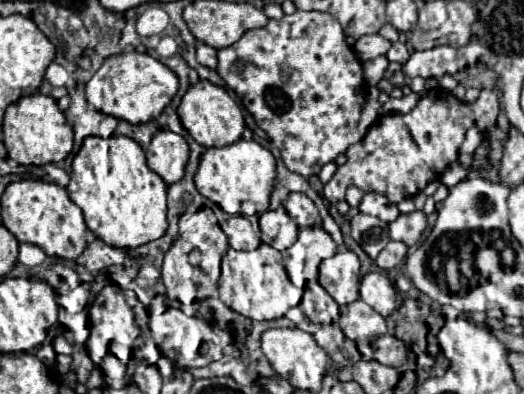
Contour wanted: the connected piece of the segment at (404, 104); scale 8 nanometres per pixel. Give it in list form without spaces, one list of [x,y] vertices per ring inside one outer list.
[[[412,92],[408,96],[404,96],[404,98],[390,98],[382,108],[384,108],[386,114],[388,112],[402,112],[402,114],[406,114],[406,112],[410,112],[416,106],[416,102],[420,100],[422,94],[424,92]]]

